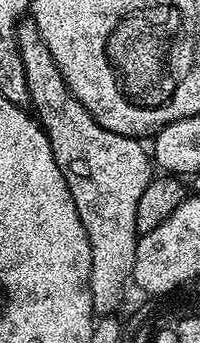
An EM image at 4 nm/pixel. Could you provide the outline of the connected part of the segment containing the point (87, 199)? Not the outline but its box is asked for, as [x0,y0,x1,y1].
[17,18,155,317]

